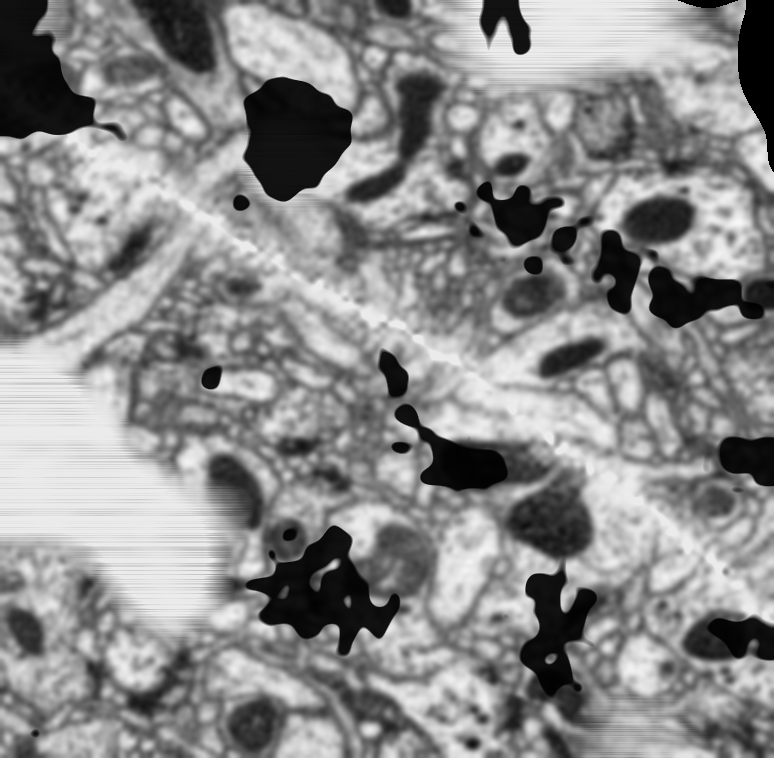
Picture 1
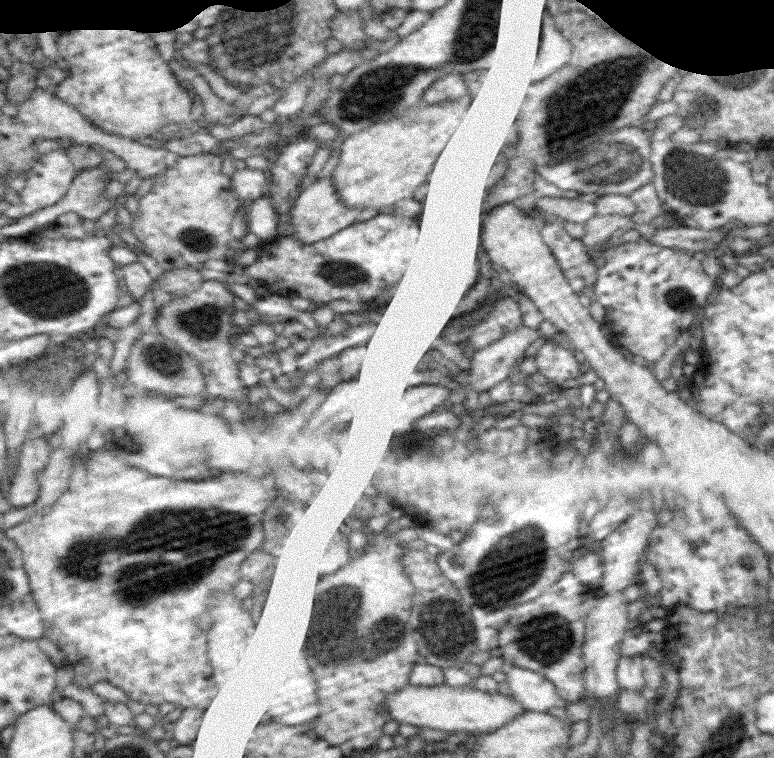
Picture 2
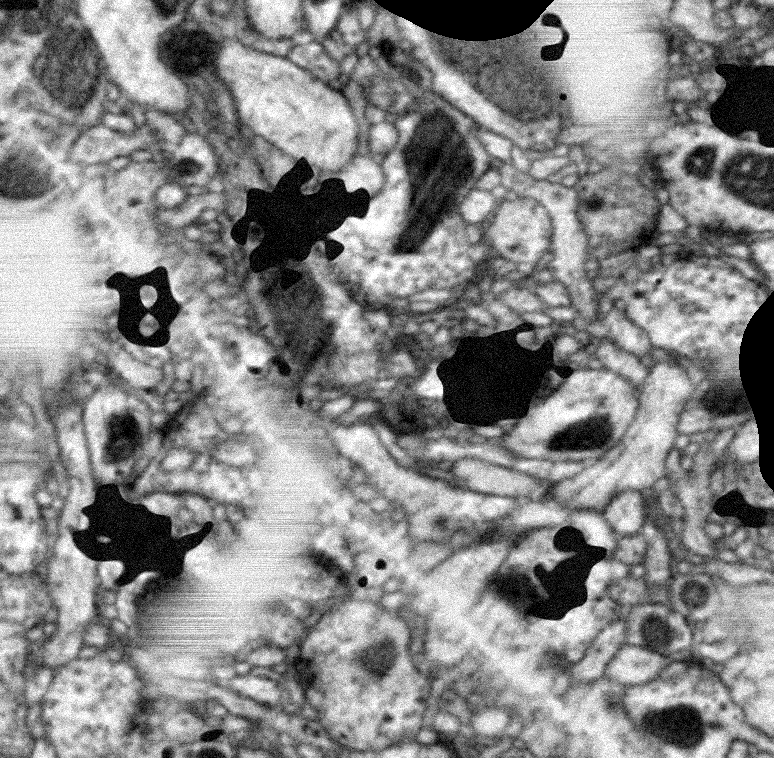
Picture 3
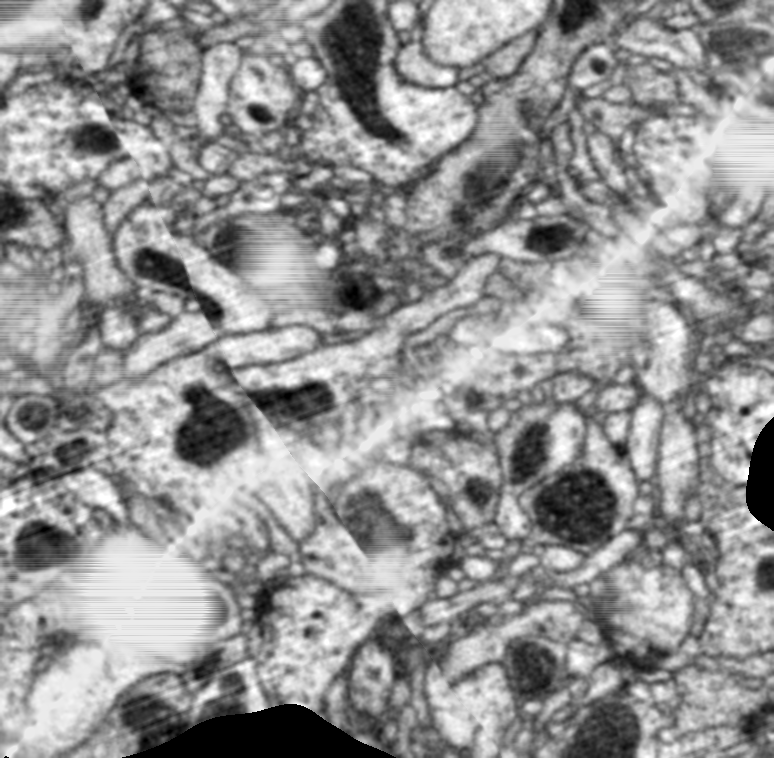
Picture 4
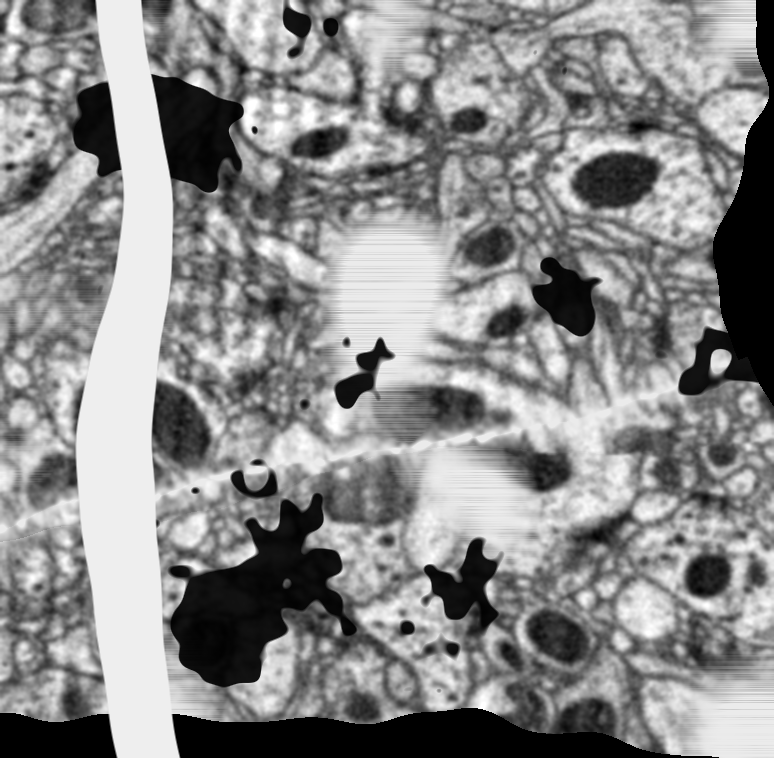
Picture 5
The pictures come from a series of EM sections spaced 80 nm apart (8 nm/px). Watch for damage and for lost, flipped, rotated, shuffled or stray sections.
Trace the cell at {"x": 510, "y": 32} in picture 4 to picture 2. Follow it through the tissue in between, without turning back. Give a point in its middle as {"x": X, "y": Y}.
{"x": 386, "y": 163}

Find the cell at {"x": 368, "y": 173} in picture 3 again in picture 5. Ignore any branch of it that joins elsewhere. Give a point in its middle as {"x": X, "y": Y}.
{"x": 332, "y": 78}

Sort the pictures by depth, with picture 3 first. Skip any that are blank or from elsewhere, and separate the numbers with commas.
3, 4, 1, 5, 2

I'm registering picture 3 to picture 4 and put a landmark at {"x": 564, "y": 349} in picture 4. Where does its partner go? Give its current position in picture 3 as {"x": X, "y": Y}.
{"x": 202, "y": 460}

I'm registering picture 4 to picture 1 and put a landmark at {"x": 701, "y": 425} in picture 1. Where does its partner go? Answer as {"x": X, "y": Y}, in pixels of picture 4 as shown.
{"x": 46, "y": 345}

